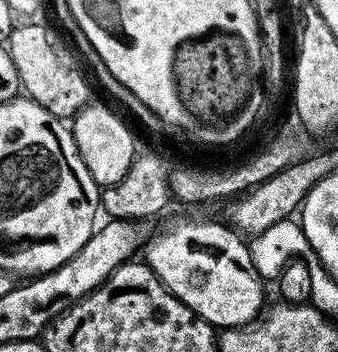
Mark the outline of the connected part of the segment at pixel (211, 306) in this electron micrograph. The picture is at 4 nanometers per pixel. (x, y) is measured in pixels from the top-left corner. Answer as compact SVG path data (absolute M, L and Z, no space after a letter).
M179 223L169 231L150 238L146 244L145 263L161 282L168 287L180 301L191 307L197 315L214 328L241 328L252 324L262 312L262 280L257 275L246 240L230 226L219 223Z

